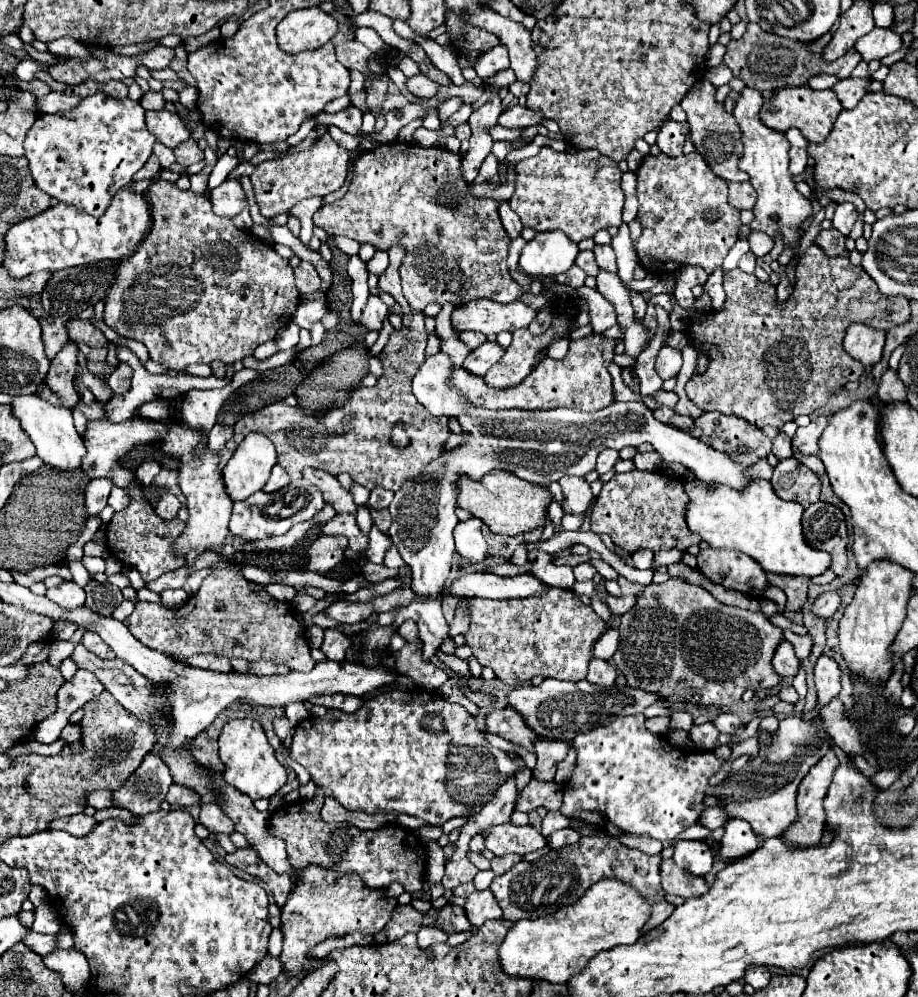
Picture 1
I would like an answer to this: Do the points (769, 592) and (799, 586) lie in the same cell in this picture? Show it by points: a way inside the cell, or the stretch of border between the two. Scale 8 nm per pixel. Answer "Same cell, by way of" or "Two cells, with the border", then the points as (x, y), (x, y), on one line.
Two cells, with the border (769, 585), (781, 588), (786, 593), (786, 596), (788, 597), (788, 602), (786, 602), (786, 608), (784, 608), (785, 613)

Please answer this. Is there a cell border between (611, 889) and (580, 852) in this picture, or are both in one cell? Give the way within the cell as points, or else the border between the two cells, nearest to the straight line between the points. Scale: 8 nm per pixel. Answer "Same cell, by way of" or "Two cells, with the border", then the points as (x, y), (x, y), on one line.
Two cells, with the border (532, 919), (553, 914), (555, 911), (578, 902), (596, 882), (601, 882), (605, 879), (616, 879), (624, 882), (624, 884), (632, 885), (647, 900)

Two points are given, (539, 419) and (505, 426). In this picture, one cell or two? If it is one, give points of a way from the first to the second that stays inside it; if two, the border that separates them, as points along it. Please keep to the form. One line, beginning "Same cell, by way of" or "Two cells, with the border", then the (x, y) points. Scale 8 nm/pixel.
Same cell, by way of (523, 426)

